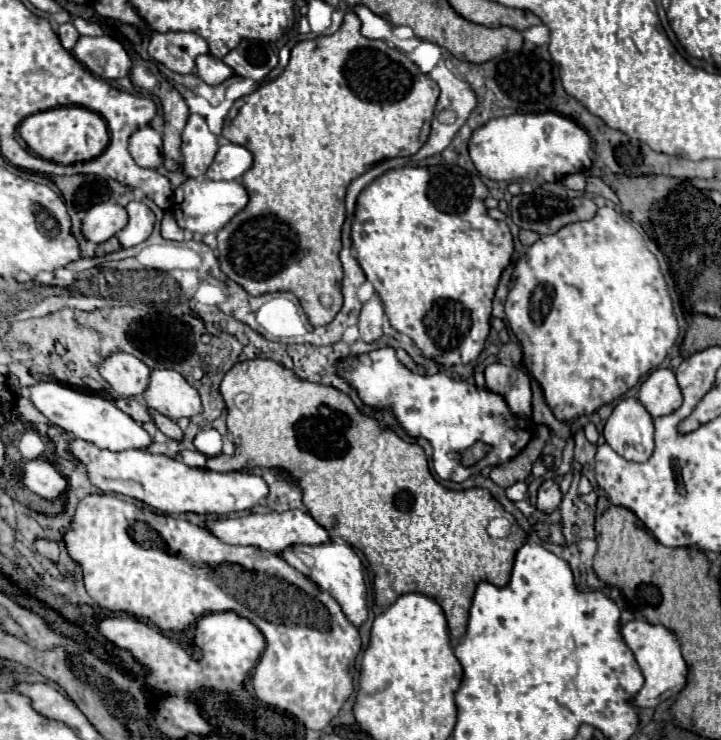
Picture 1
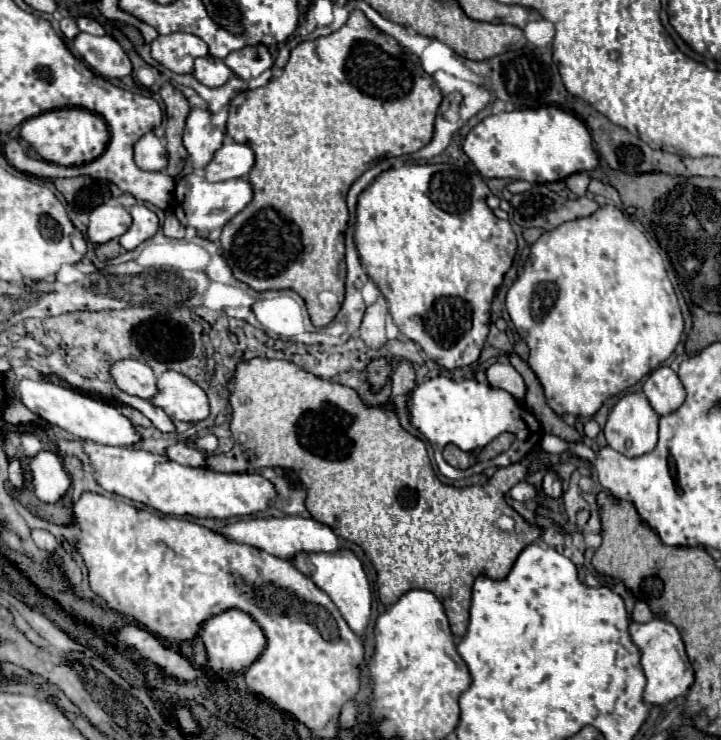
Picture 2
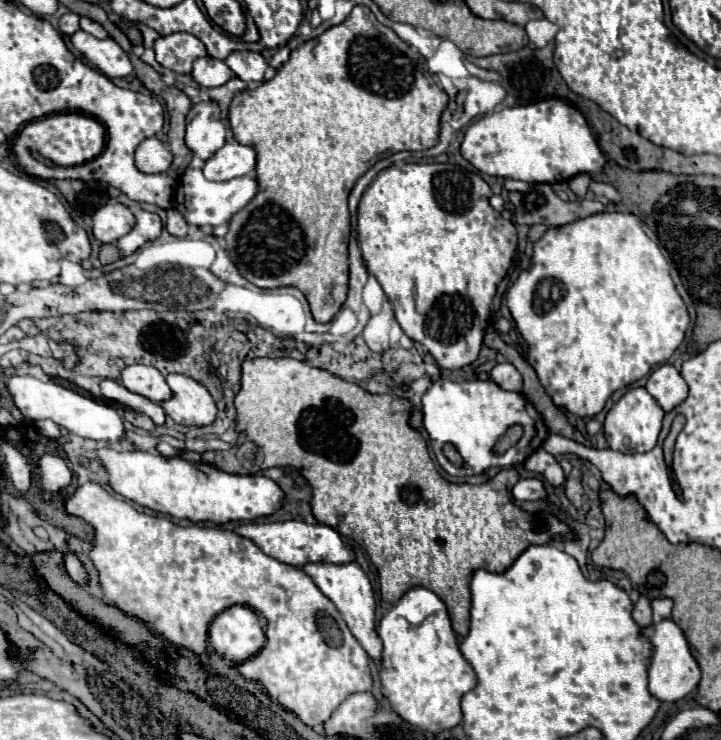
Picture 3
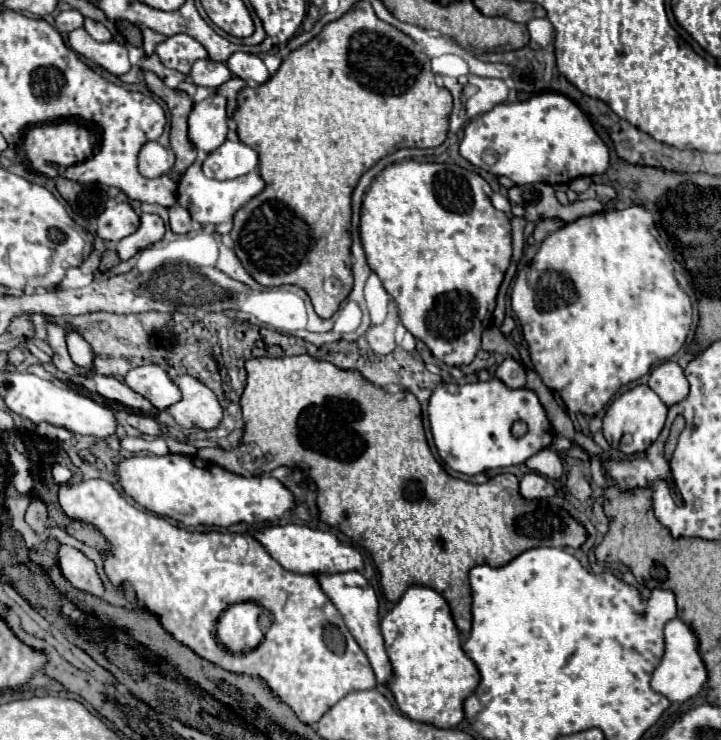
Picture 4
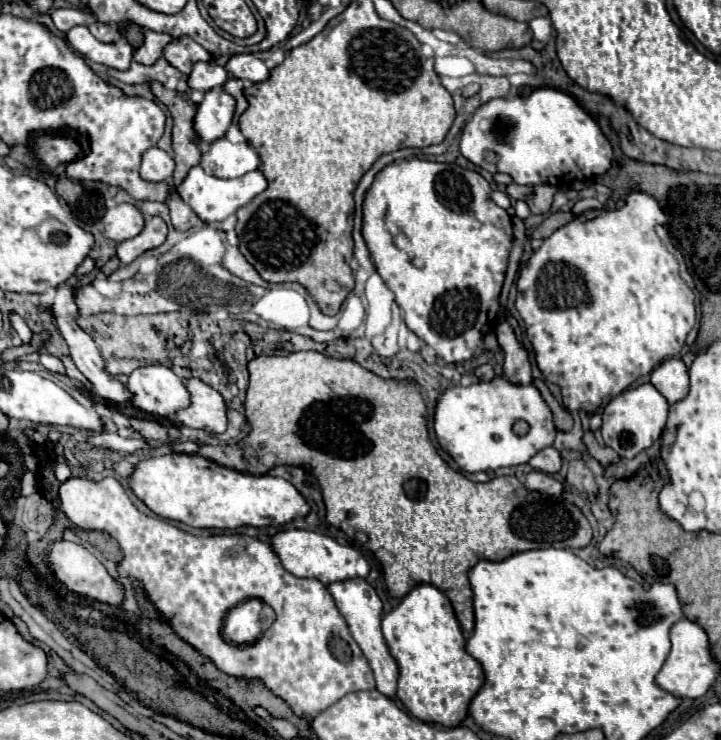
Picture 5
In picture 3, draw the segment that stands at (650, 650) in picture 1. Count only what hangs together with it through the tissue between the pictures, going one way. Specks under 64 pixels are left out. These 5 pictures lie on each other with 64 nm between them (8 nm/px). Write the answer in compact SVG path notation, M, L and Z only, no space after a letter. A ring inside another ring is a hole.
M662 620L656 626L648 626L644 634L650 636L654 644L654 656L648 668L650 694L662 702L676 702L688 696L688 692L694 692L700 684L702 674L700 674L700 666L696 664L696 658L690 652L690 644L688 644L688 638L684 636L684 630L674 620Z

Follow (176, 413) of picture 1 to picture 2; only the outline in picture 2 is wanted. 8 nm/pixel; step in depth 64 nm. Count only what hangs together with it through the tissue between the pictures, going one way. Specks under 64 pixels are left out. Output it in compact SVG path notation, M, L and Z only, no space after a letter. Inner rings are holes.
M168 370L158 376L160 392L150 400L160 406L172 420L202 422L210 416L210 404L206 392L188 376Z

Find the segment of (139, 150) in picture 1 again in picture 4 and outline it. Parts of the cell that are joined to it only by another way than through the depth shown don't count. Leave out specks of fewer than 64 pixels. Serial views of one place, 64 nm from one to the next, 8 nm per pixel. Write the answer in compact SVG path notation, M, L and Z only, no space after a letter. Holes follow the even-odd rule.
M146 142L138 154L138 170L144 178L160 178L174 166L174 154L158 142Z

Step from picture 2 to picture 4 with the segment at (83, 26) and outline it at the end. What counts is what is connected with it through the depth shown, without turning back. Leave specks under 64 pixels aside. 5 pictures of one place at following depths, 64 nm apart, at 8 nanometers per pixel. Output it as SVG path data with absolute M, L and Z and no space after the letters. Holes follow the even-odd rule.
M86 18L84 30L86 30L94 40L98 40L98 42L110 42L110 40L114 40L112 32L110 32L102 22L96 22L96 20L92 20L92 18Z

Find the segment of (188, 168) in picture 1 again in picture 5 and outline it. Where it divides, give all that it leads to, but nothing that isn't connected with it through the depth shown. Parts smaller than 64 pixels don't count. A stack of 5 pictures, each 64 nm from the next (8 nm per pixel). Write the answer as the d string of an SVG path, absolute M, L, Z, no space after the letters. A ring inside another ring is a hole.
M224 86L208 90L194 118L194 130L198 138L204 142L214 142L216 138L224 136L232 124L234 108L236 100L224 90Z

